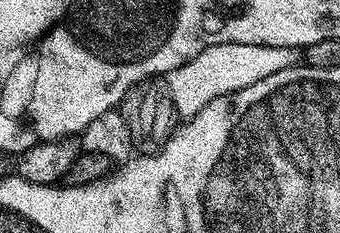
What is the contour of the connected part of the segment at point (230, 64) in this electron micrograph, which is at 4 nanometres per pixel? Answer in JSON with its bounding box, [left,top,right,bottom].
[168,44,299,118]

